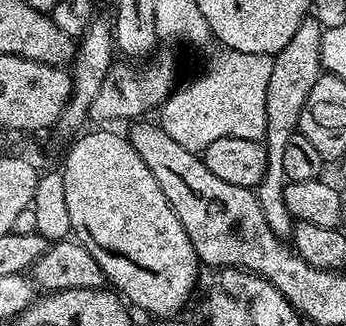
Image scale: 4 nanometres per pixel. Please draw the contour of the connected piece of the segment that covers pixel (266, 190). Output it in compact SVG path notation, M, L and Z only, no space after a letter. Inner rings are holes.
M314 17L303 19L301 25L297 25L297 33L293 33L289 45L285 45L285 49L281 49L274 55L273 73L269 73L269 85L265 93L265 117L267 120L265 121L265 133L262 137L262 142L267 148L267 164L265 165L265 177L261 177L261 181L258 187L254 188L254 192L269 229L278 239L282 240L286 240L290 236L293 226L289 209L285 209L285 189L288 180L285 177L284 150L286 143L289 142L289 137L293 137L298 132L301 109L305 109L305 101L309 98L309 89L313 89L313 85L317 85L320 75L324 74L325 68L321 57L324 30L324 27Z

